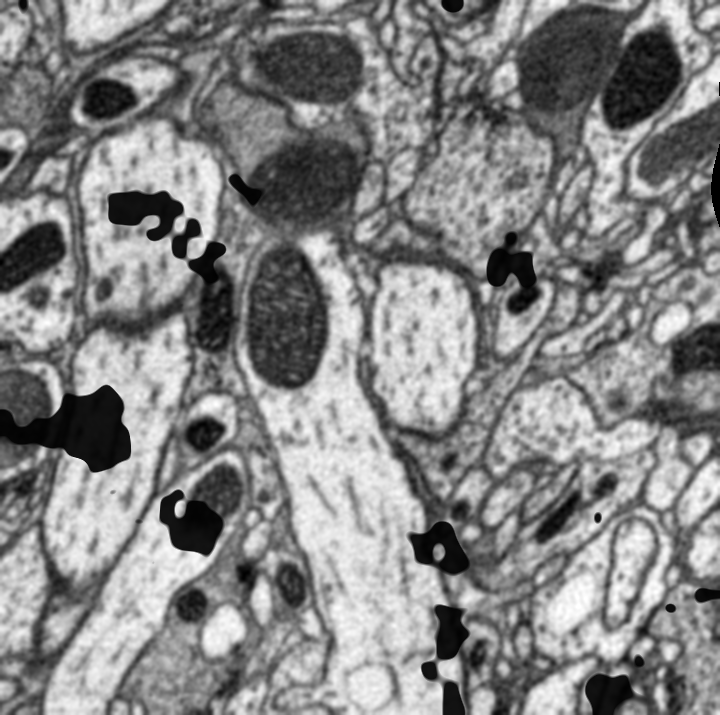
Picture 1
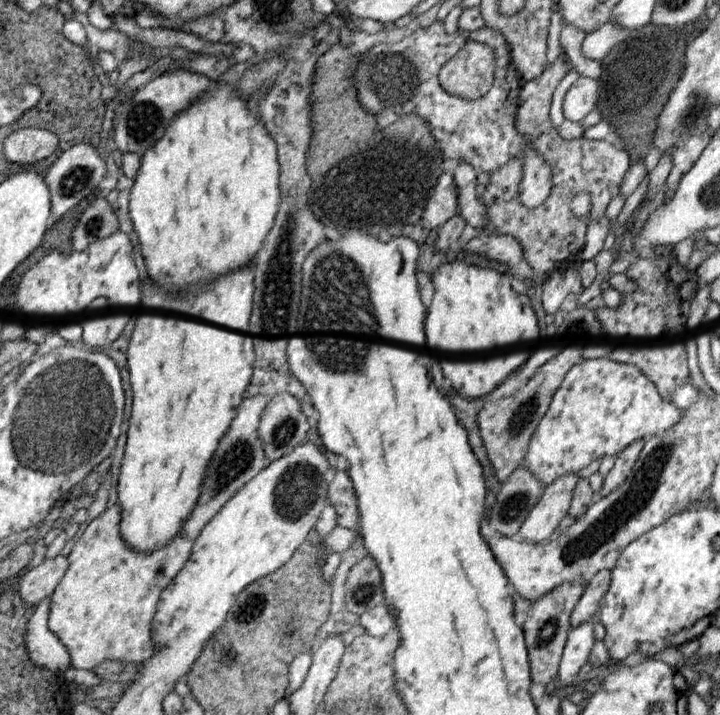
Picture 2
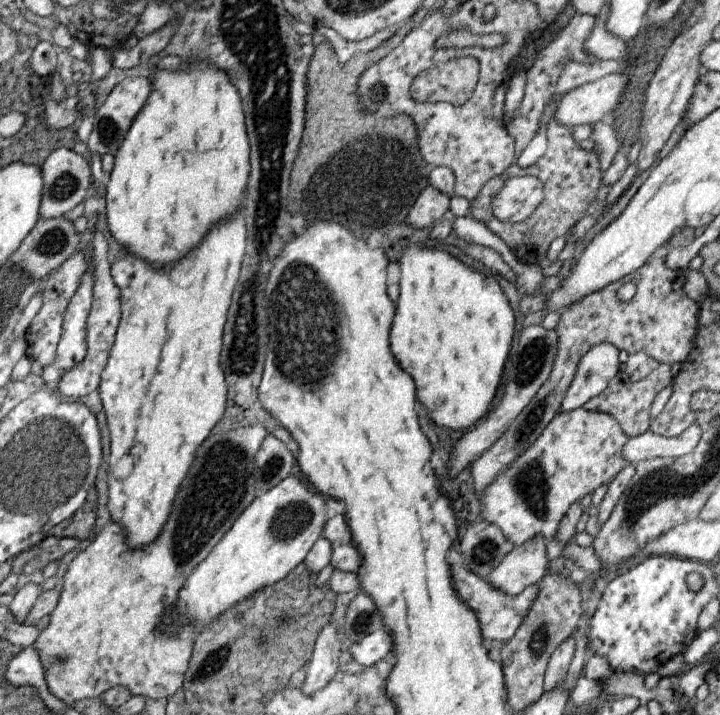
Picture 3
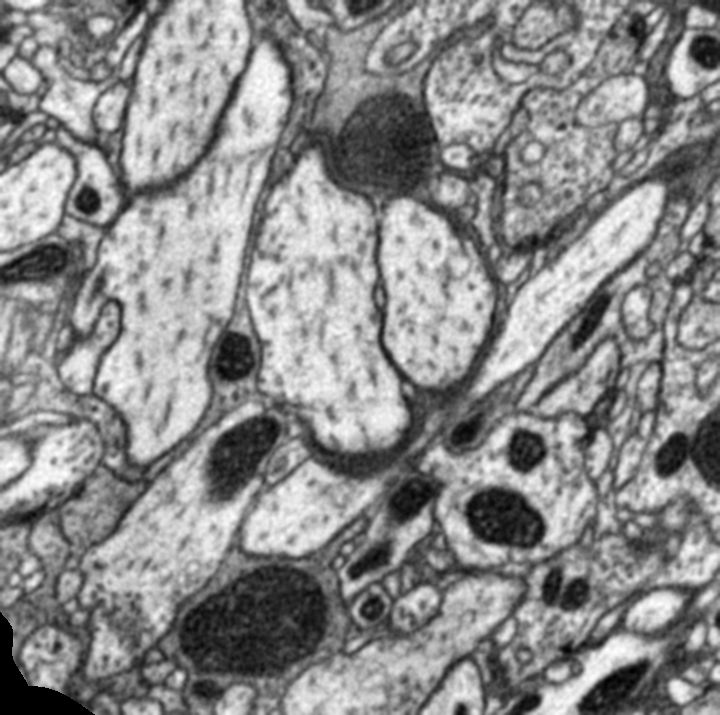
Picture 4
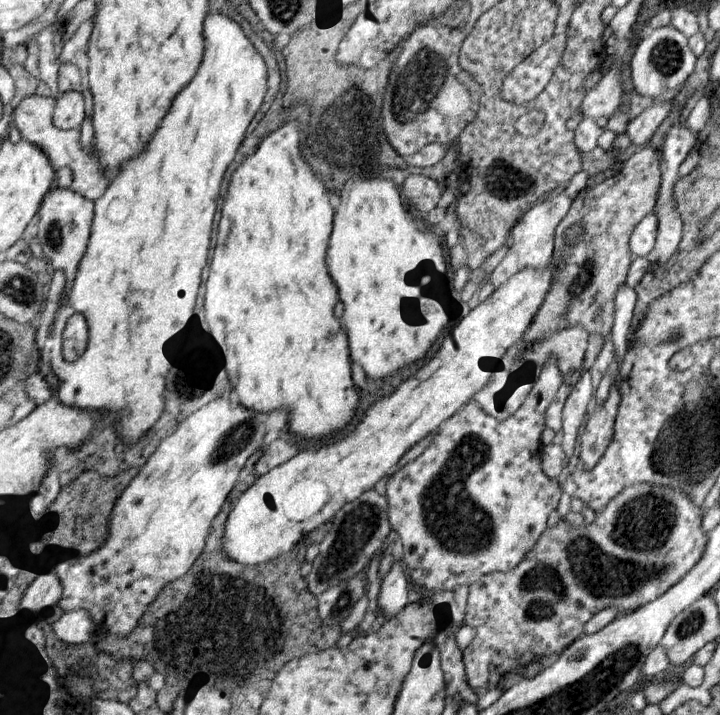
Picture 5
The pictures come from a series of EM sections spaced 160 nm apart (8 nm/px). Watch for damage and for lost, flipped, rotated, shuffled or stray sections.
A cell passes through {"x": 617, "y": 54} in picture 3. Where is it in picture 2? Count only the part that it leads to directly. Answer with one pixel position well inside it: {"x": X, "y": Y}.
{"x": 596, "y": 45}

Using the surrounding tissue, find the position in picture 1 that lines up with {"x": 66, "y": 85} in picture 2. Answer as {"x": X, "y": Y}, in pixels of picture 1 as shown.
{"x": 7, "y": 57}

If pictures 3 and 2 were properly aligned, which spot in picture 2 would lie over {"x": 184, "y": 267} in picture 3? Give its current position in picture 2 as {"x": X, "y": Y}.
{"x": 208, "y": 253}

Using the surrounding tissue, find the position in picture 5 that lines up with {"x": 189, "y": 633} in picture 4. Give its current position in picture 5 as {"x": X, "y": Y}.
{"x": 156, "y": 646}

